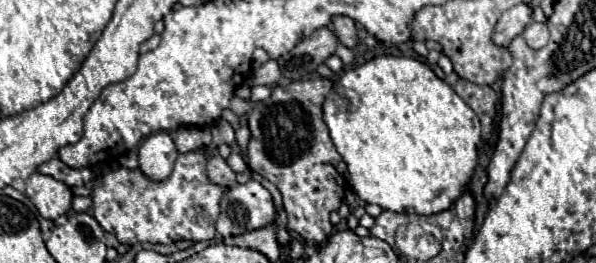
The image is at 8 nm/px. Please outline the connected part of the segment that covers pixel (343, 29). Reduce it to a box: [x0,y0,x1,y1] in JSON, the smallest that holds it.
[331,17,361,49]

